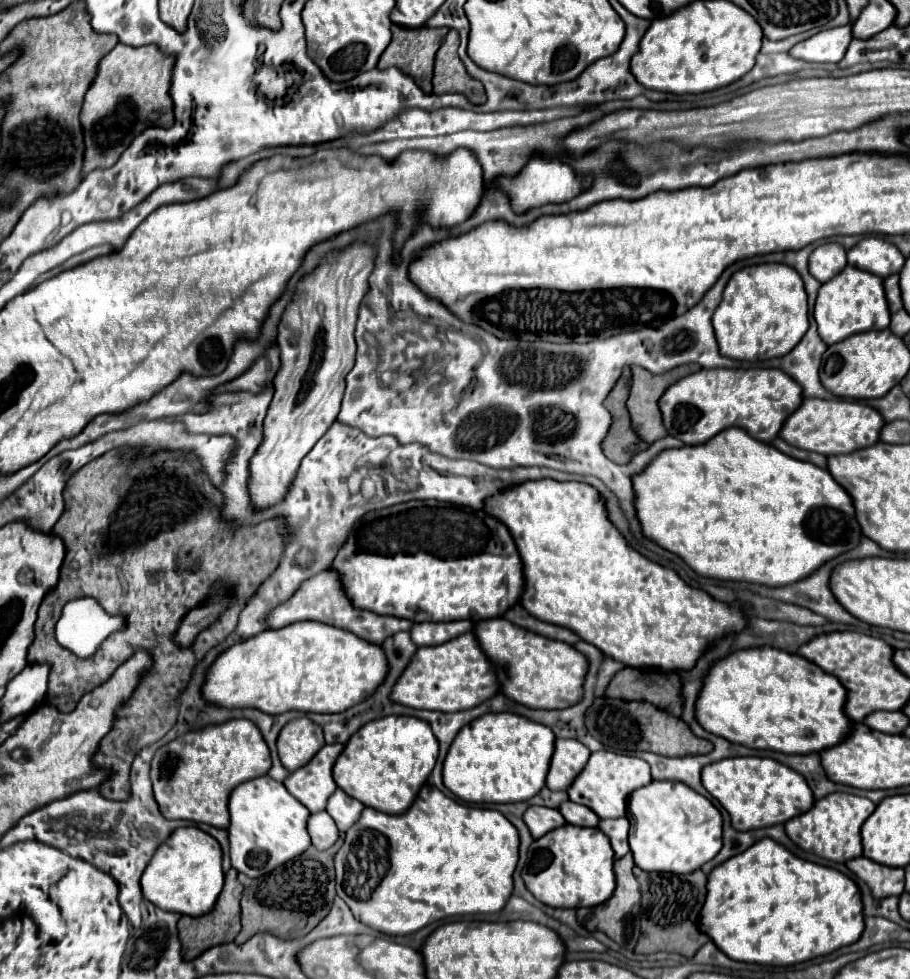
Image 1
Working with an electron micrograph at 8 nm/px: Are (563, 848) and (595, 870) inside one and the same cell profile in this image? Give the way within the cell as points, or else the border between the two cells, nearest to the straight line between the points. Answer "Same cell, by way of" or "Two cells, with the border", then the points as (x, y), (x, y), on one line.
Same cell, by way of (576, 862)

